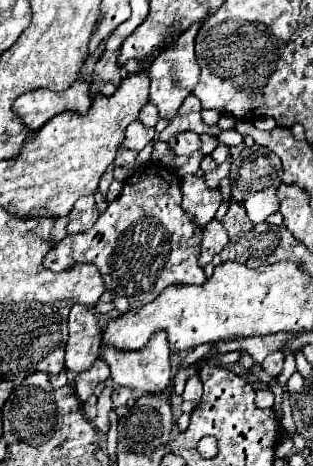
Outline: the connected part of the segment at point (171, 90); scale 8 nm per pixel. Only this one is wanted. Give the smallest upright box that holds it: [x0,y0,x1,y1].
[148,23,200,119]

